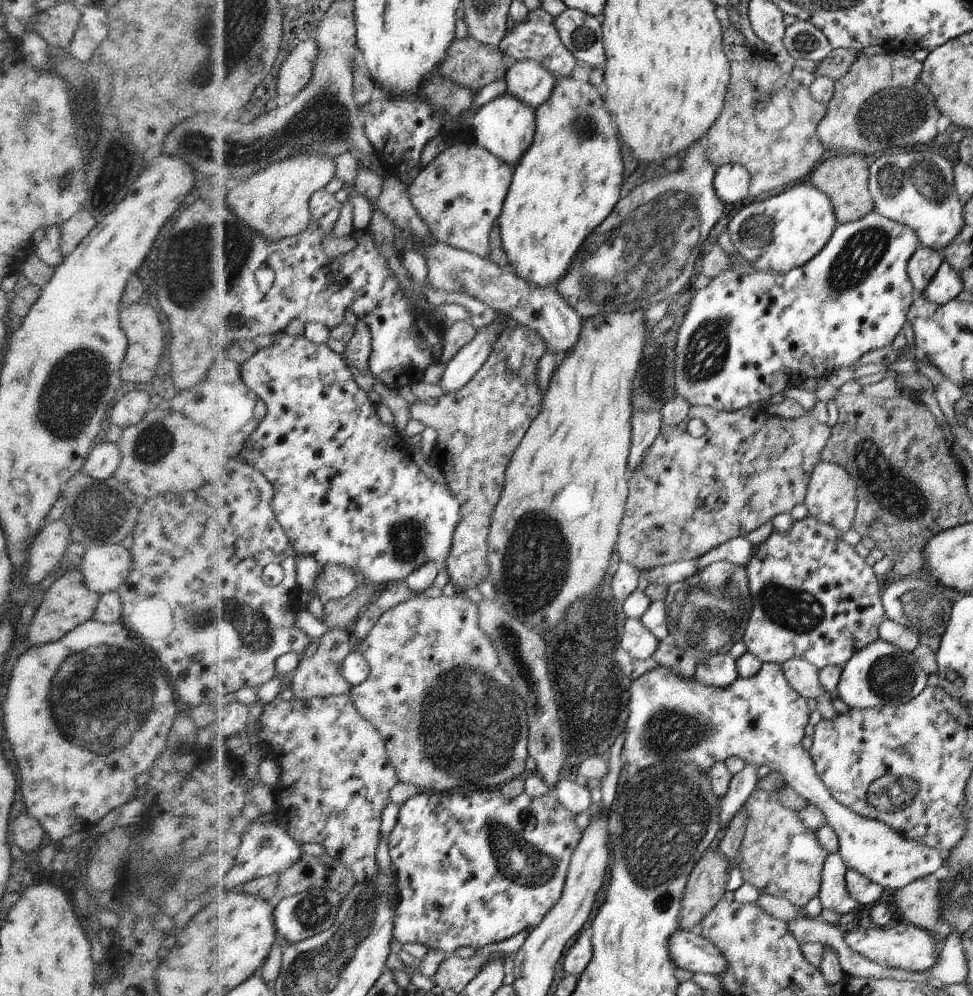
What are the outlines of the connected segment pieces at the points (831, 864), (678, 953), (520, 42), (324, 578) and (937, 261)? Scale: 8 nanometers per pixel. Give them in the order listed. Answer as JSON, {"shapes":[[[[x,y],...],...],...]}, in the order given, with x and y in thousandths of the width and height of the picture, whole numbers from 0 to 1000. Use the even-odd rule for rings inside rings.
{"shapes":[[[[852,856],[847,867],[847,879],[844,883],[842,903],[847,912],[853,912],[861,918],[879,917],[884,910],[873,899],[869,890],[869,866],[861,856]]],[[[697,932],[689,942],[689,960],[692,967],[711,978],[742,978],[747,971],[742,957],[715,934]],[[693,946],[693,948],[691,948]]],[[[555,7],[543,11],[542,18],[538,22],[530,22],[527,29],[523,30],[523,34],[512,44],[522,62],[553,61],[568,74],[569,78],[579,79],[588,76],[595,63],[577,41],[577,35],[569,26],[568,19],[561,9]]],[[[338,566],[326,578],[326,598],[335,607],[339,603],[362,598],[364,594],[368,594],[368,590],[368,580],[358,567]]],[[[950,246],[934,260],[933,274],[942,295],[948,295],[970,263],[970,253]]]]}

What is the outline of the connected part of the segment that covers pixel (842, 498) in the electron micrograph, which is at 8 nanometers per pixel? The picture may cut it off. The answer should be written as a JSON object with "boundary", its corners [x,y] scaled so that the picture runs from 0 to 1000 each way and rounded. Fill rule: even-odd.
{"boundary":[[[845,463],[840,466],[839,472],[831,482],[830,496],[825,505],[832,519],[854,526],[857,530],[868,535],[875,530],[880,519],[879,514],[882,506],[880,484],[865,468]]]}

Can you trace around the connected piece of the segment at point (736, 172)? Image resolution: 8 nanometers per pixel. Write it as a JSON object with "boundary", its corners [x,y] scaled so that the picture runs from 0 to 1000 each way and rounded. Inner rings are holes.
{"boundary":[[[744,164],[735,171],[733,188],[744,205],[761,204],[769,197],[771,175],[767,168],[756,164]]]}

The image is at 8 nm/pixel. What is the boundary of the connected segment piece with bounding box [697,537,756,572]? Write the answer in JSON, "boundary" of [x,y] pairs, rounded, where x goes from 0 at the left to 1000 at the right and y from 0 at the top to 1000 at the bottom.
{"boundary":[[[754,539],[721,557],[716,562],[716,572],[719,574],[724,569],[740,563],[767,569],[775,550],[767,539]]]}

